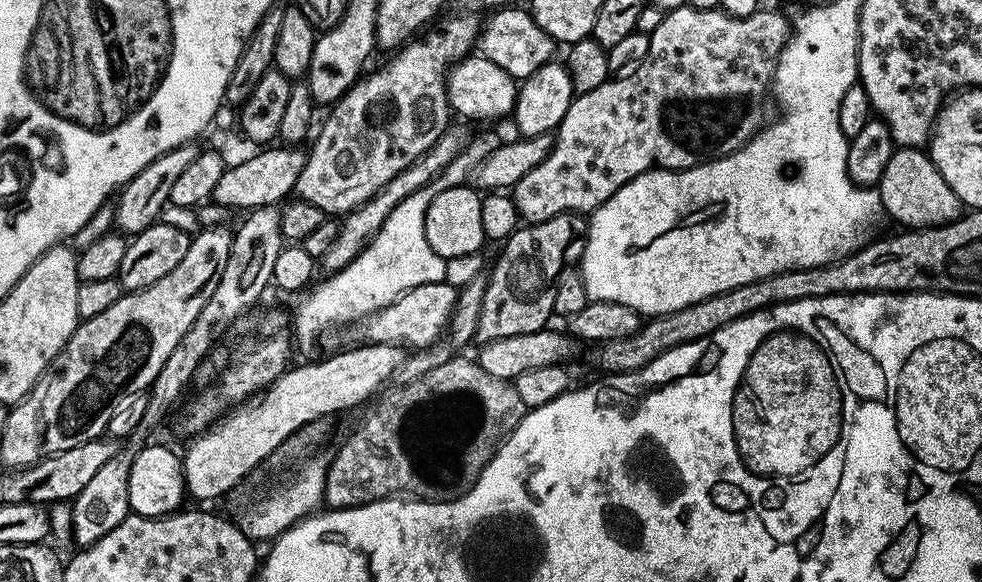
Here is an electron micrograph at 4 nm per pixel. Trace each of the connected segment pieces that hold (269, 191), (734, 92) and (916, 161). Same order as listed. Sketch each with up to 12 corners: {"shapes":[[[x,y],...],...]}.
{"shapes":[[[259,149],[225,167],[212,200],[231,210],[277,205],[307,153]],[[665,11],[510,190],[591,214],[765,127],[789,17]],[[897,147],[880,206],[908,230],[961,215],[958,194],[919,147]]]}

